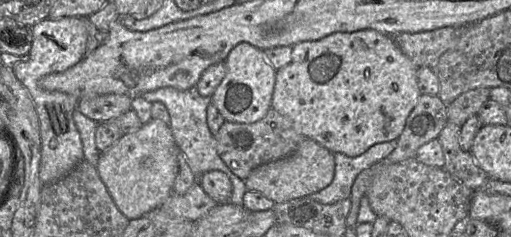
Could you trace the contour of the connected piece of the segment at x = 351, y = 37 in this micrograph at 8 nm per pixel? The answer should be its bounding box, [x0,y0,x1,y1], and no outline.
[272,30,421,157]

